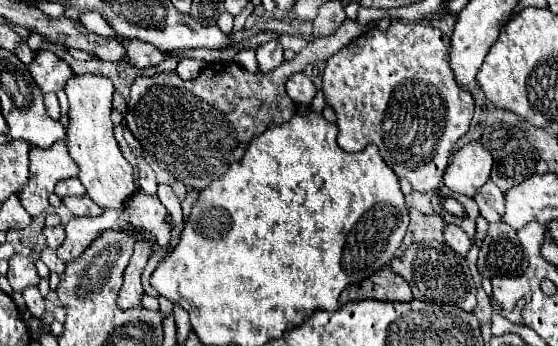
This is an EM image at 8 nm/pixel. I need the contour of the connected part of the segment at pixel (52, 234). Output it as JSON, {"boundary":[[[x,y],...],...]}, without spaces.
{"boundary":[[[59,224],[59,226],[55,226],[55,228],[43,228],[43,234],[45,234],[45,238],[47,238],[47,244],[53,248],[53,250],[57,250],[59,246],[61,246],[61,242],[65,240],[65,228]]]}

